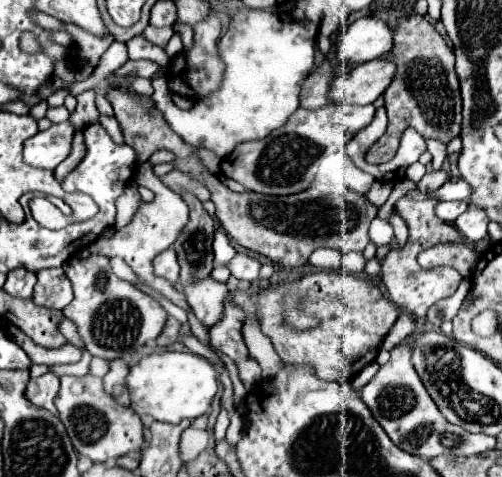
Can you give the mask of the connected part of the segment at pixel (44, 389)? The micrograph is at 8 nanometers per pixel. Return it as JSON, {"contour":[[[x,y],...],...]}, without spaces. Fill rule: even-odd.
{"contour":[[[51,370],[47,372],[47,375],[39,377],[39,381],[29,381],[27,385],[27,399],[31,399],[33,405],[41,407],[41,409],[47,409],[49,413],[57,415],[57,407],[55,407],[55,397],[57,397],[57,391],[60,389],[60,382],[58,377],[51,373]]]}

